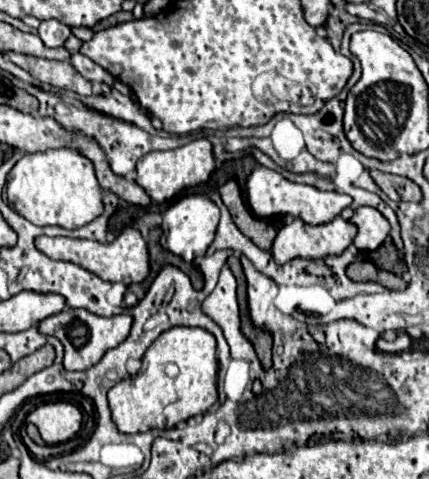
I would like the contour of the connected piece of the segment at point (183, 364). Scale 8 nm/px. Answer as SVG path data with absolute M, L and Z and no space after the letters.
M170 327L164 331L144 353L142 367L136 375L124 377L120 383L116 383L110 393L110 409L112 419L118 425L122 433L144 433L148 429L172 429L180 421L186 421L194 415L206 413L218 399L218 359L216 359L216 339L210 331L202 327Z

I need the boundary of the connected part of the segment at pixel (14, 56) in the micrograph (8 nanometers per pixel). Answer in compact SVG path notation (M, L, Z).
M6 53L6 57L24 71L28 71L32 77L40 79L42 83L50 83L62 89L72 89L80 95L92 93L92 85L68 61L48 61L22 53Z

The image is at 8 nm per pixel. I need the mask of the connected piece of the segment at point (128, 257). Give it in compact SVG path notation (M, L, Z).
M132 225L126 227L112 243L100 243L100 241L92 241L92 239L46 237L46 235L36 237L34 243L36 243L36 249L46 253L48 257L62 259L62 261L72 261L72 263L96 273L98 277L104 277L104 281L112 281L112 283L124 283L124 285L140 283L140 281L144 281L144 277L150 271L146 241L140 235L140 231Z

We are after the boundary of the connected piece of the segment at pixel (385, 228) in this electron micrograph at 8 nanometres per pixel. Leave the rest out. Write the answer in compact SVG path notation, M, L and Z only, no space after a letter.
M360 207L354 211L350 219L358 227L358 235L354 237L354 245L360 251L374 251L382 245L386 235L390 233L388 219L374 207Z

